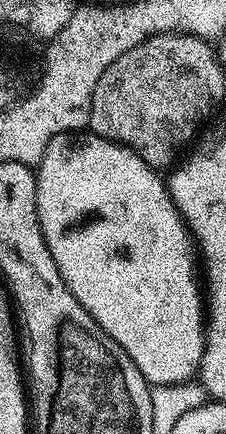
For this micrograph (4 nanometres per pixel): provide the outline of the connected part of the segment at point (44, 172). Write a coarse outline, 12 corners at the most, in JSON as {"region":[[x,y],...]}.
{"region":[[86,129],[36,164],[47,249],[150,385],[205,343],[164,178]]}

